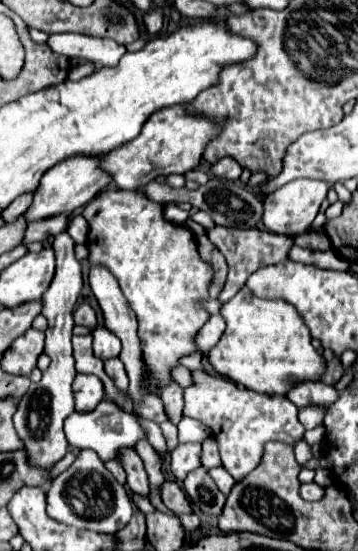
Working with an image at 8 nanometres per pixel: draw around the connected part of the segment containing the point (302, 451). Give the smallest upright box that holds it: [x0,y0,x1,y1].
[293,439,313,465]

